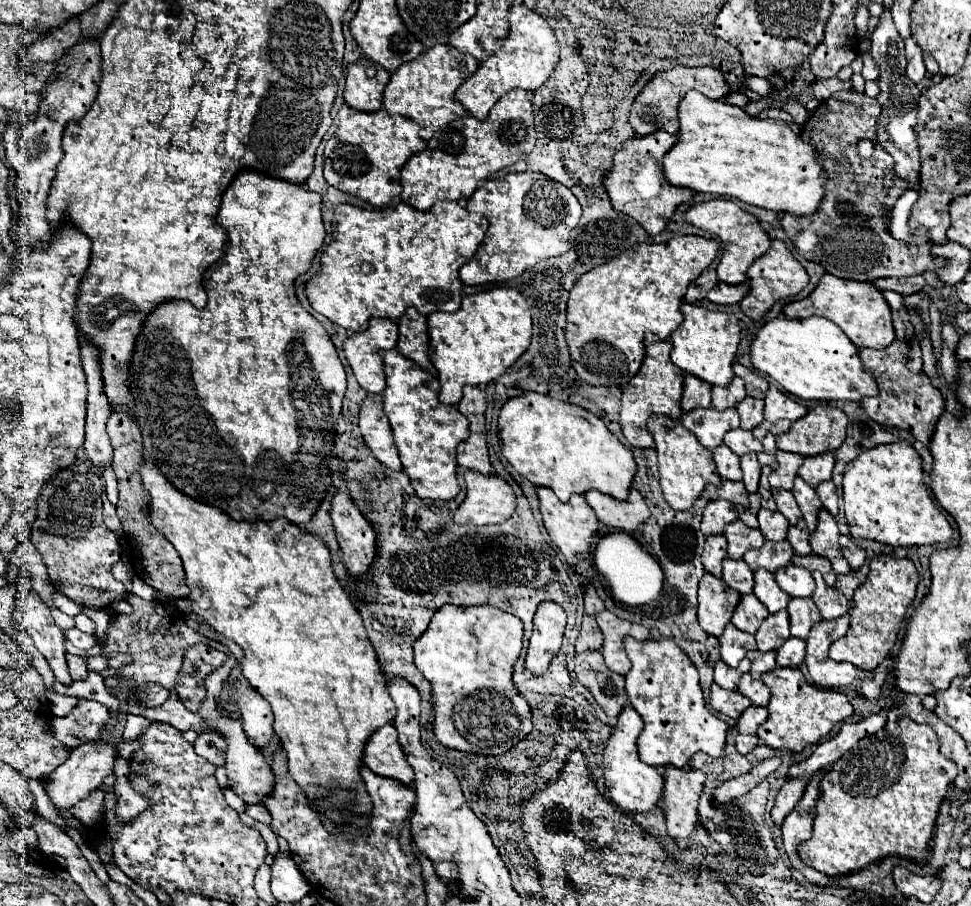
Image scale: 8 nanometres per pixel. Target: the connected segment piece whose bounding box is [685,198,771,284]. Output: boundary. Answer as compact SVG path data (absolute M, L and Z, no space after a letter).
M717 198L717 200L709 200L709 202L701 202L697 206L691 206L685 214L687 222L691 222L693 226L699 226L715 236L719 236L721 244L723 244L723 258L717 266L717 276L719 280L723 280L725 284L741 284L747 278L747 268L771 248L771 238L763 232L759 220L741 210L735 202L725 200L725 198Z

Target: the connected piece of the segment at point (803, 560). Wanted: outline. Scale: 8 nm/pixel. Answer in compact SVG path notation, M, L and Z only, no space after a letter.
M809 554L809 556L793 556L793 564L797 564L797 566L803 566L803 568L807 568L807 570L811 570L811 572L815 572L815 570L819 570L821 574L823 574L823 578L825 578L825 582L829 584L829 586L835 586L835 572L833 572L833 568L831 568L831 564L829 564L829 560L827 558L823 558L823 556L815 556L815 554Z

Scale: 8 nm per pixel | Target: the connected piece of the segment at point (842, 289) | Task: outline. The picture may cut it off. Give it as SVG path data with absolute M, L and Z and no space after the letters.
M825 274L817 288L799 302L791 302L783 308L783 314L787 318L809 318L809 316L821 316L831 322L835 322L849 340L859 348L887 348L895 340L895 330L891 322L891 308L883 294L869 282L851 282L851 280L839 280L831 274Z

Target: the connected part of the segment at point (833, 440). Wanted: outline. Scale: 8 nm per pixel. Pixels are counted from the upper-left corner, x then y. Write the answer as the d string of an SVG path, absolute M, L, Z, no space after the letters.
M817 406L793 422L791 430L777 436L777 448L801 456L833 452L845 440L847 416L835 406Z

